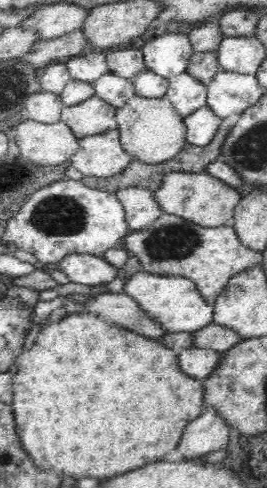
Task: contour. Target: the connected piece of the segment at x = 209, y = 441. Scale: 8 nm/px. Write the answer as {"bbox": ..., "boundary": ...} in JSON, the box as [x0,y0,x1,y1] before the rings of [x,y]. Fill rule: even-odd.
{"bbox":[163,405,230,461],"boundary":[[[205,405],[199,417],[185,427],[179,447],[167,453],[163,461],[179,461],[181,457],[200,459],[206,453],[223,450],[228,445],[230,428],[210,405]]]}

